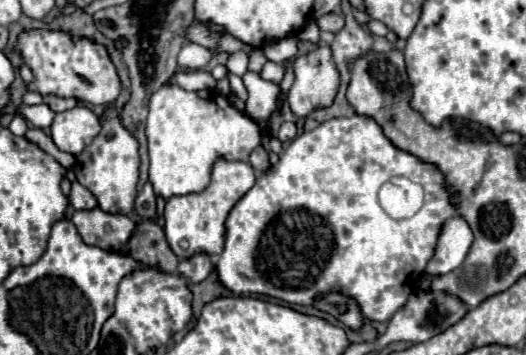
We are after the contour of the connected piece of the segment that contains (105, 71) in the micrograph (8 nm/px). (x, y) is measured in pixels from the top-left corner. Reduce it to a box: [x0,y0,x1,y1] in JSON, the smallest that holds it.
[18,30,122,104]

